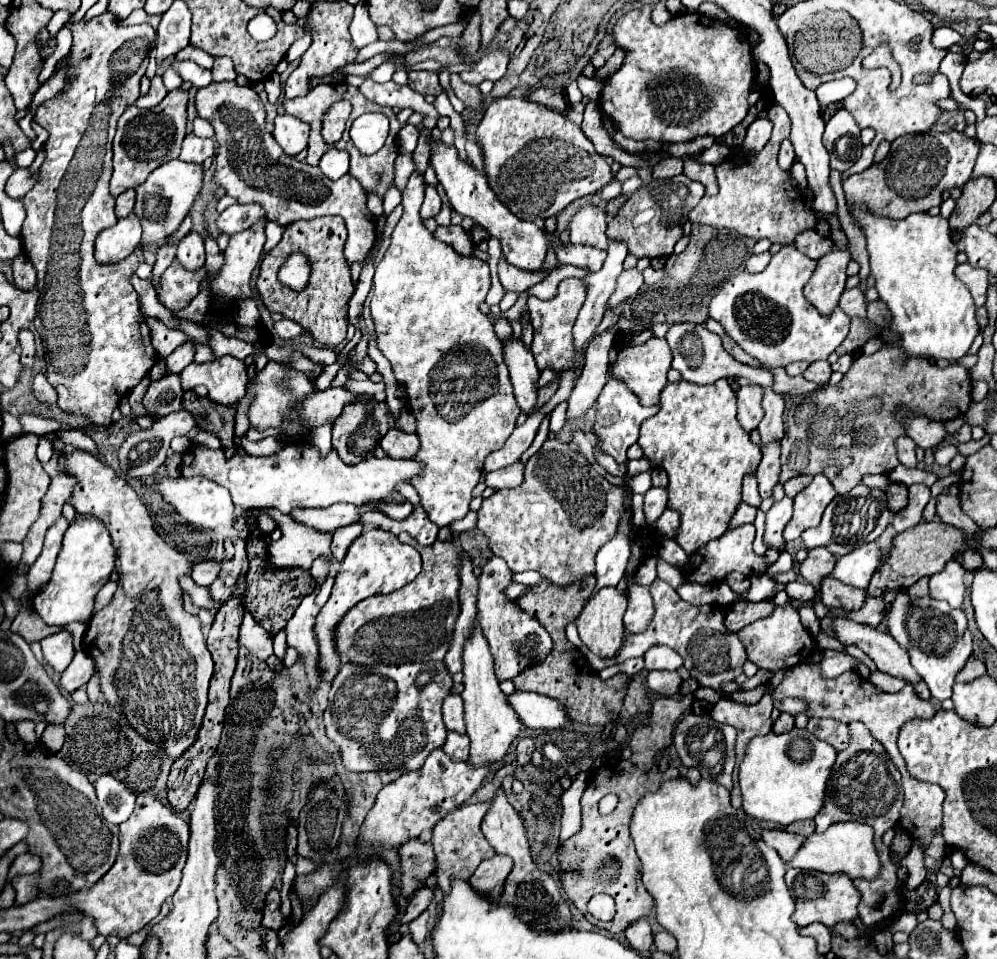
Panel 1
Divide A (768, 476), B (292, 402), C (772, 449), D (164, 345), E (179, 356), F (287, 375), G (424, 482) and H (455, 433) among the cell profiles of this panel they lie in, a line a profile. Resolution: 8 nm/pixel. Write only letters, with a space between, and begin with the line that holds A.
A C
B F
D
E
G H

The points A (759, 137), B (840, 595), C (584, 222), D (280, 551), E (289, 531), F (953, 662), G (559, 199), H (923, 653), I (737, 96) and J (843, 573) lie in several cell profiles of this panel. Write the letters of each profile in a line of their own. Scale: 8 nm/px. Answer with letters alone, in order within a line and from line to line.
A
B
C
D E
F H
G
I
J

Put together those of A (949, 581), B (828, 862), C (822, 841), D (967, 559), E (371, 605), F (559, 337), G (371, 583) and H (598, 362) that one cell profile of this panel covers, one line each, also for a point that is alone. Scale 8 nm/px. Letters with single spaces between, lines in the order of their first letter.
A
B C
D
E
F
G
H

